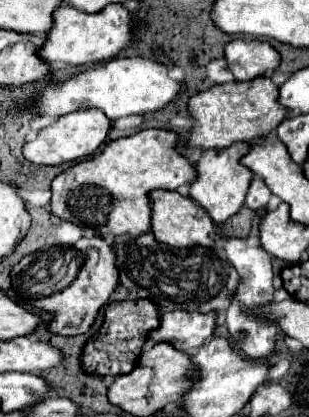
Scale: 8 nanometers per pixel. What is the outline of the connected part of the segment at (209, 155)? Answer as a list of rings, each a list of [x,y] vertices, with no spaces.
[[[233,143],[231,147],[225,149],[205,149],[199,163],[195,165],[197,169],[197,179],[191,183],[189,195],[207,211],[211,213],[211,219],[215,223],[227,221],[231,215],[235,215],[243,203],[245,195],[249,189],[249,183],[253,179],[253,171],[241,163],[241,159],[249,153],[251,145],[249,143]]]

